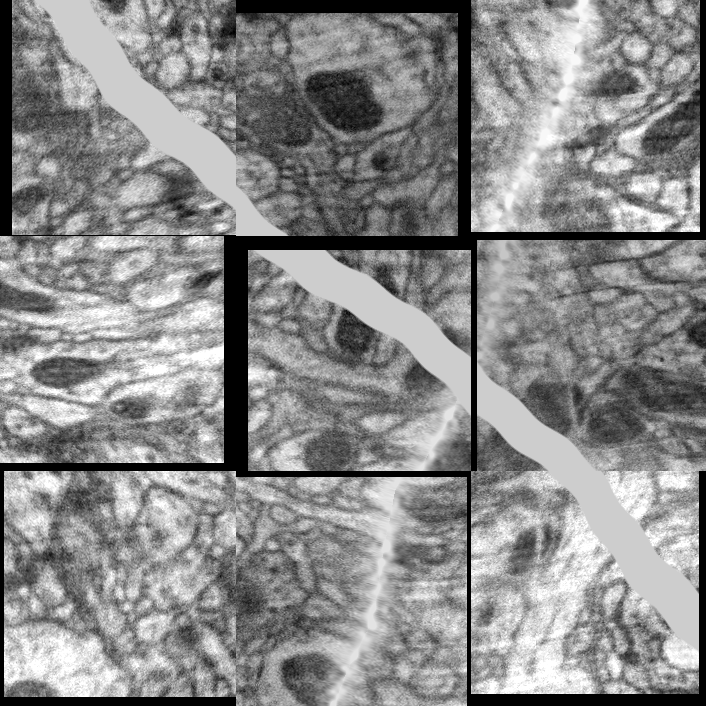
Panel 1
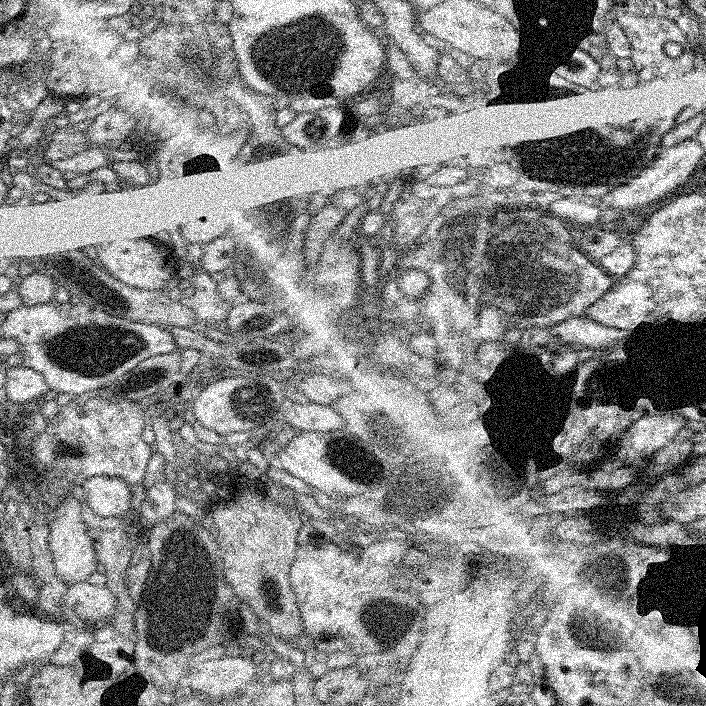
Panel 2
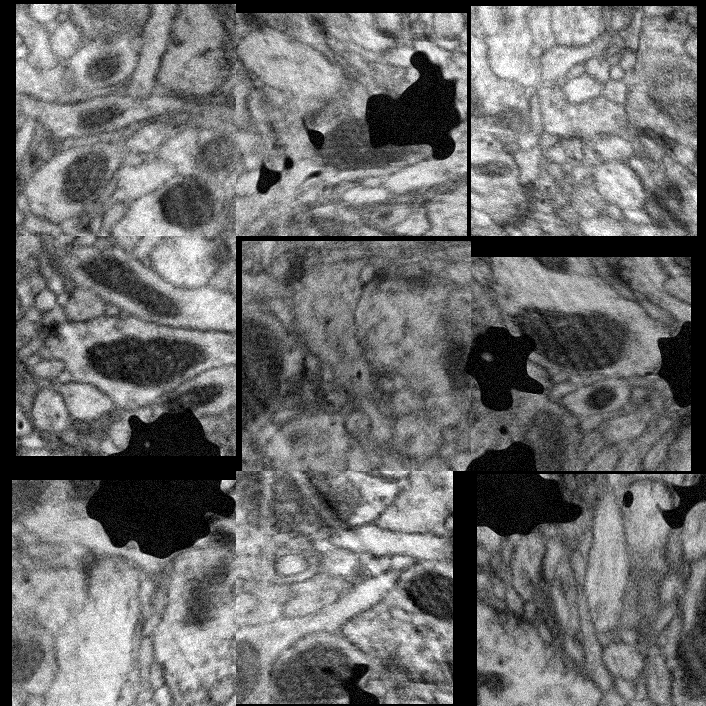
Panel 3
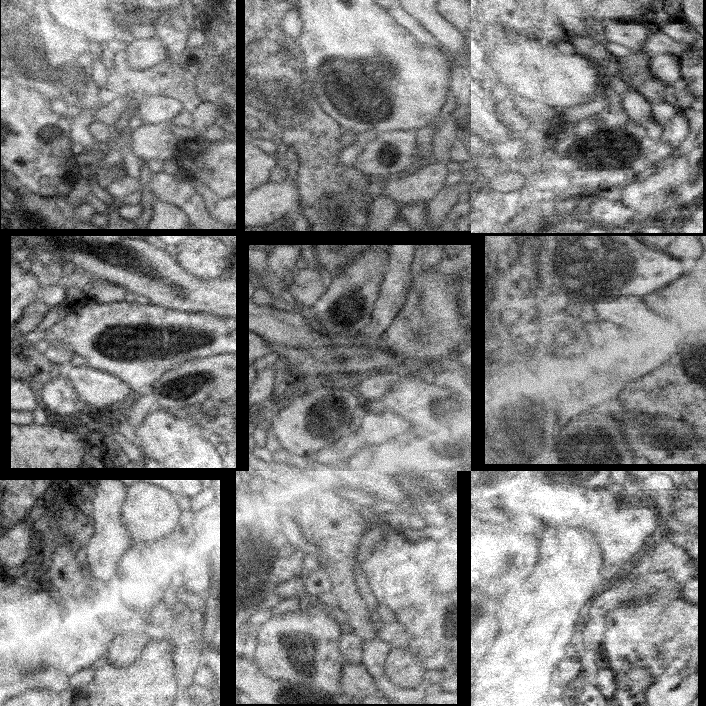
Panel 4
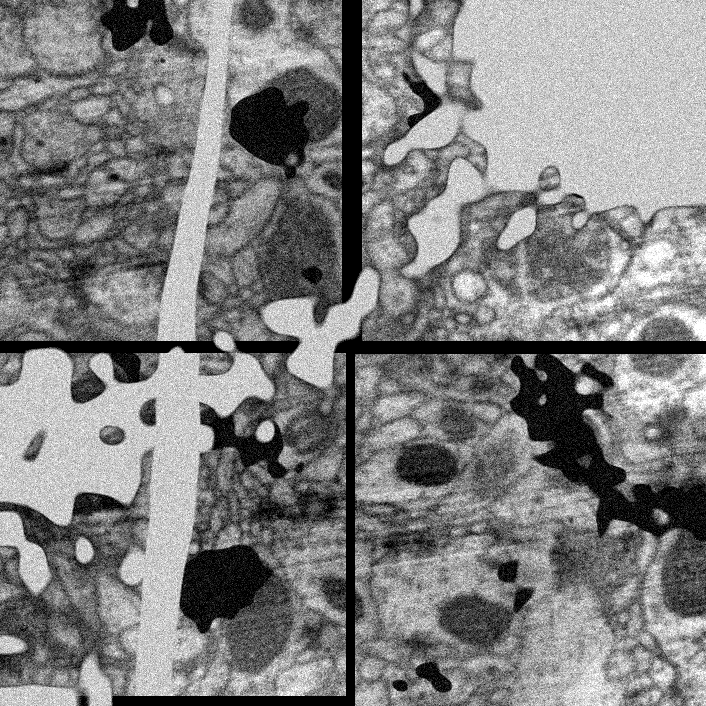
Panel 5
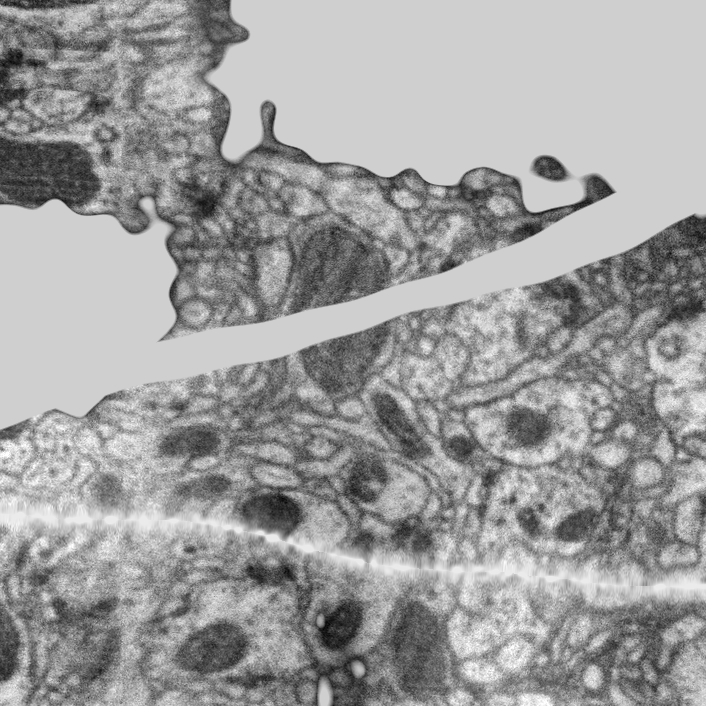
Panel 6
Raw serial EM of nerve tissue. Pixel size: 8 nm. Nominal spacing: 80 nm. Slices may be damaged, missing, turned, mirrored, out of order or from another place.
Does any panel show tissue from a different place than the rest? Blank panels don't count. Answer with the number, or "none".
none

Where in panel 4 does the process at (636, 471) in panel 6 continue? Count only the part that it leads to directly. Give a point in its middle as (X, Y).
(15, 396)

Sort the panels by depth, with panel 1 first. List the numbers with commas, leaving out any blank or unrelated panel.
1, 4, 3, 2, 5, 6

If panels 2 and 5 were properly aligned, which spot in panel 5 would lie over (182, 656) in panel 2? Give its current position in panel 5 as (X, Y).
(272, 671)

